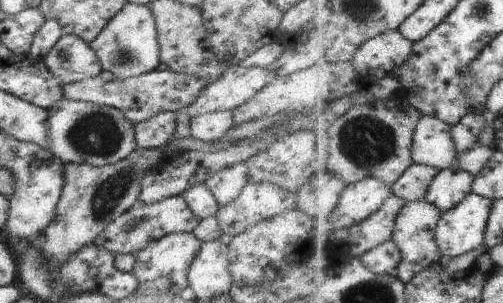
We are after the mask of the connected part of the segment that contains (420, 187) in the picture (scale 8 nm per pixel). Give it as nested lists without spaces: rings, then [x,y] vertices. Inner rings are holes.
[[[412,164],[410,170],[393,185],[393,193],[407,202],[426,200],[432,182],[441,170],[426,164]]]

